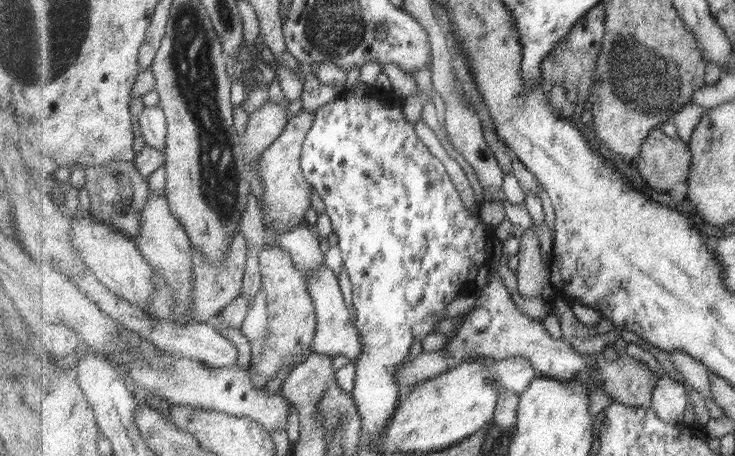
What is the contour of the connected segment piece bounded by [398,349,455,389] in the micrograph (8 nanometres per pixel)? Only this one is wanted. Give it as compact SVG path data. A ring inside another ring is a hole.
M441 349L421 353L416 359L409 359L403 363L403 367L399 367L399 385L402 389L409 388L411 385L435 378L444 372L452 369L449 358L451 353Z

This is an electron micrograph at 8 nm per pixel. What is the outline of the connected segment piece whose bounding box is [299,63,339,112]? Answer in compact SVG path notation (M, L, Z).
M308 63L299 64L299 68L305 74L303 96L301 96L302 109L309 112L316 112L319 108L339 98L334 85L323 84L316 74L313 74L311 65Z

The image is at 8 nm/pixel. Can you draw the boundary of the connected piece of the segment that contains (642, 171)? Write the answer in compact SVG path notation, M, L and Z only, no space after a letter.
M655 129L646 137L646 143L642 145L642 152L633 162L637 171L649 187L659 192L667 193L679 183L685 183L689 179L692 166L692 153L687 143L670 138L663 130Z

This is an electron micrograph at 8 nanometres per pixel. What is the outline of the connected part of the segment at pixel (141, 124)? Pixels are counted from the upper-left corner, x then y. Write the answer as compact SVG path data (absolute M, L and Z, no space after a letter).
M159 104L154 107L143 107L138 116L138 134L140 134L147 146L153 146L165 154L168 138L168 121L166 112Z

